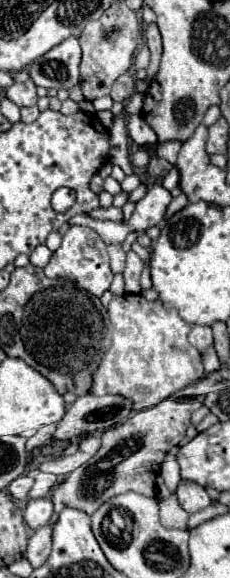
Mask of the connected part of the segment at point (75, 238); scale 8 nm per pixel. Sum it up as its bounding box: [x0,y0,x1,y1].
[45,225,113,297]

